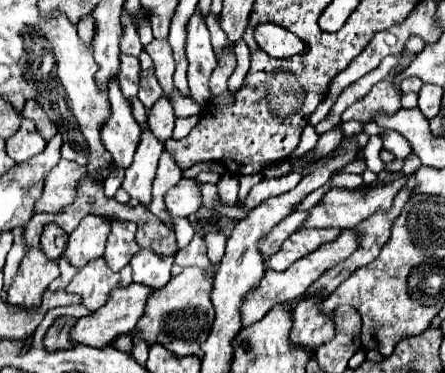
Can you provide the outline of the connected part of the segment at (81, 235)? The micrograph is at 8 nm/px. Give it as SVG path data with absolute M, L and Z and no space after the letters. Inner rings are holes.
M85 217L79 227L69 235L65 255L75 267L83 267L89 261L97 259L105 251L105 241L111 231L111 223L101 217Z

